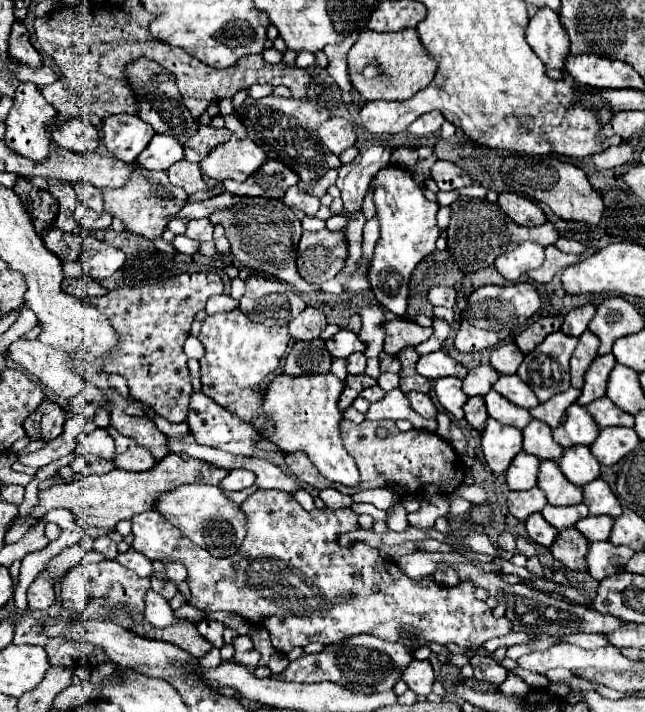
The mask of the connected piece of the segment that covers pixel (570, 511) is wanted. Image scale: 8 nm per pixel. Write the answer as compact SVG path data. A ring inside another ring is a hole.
M576 504L576 506L566 506L566 508L558 508L558 506L546 506L542 510L542 516L546 518L548 524L552 524L558 530L570 528L574 526L578 520L586 518L590 512L586 508L586 504Z

